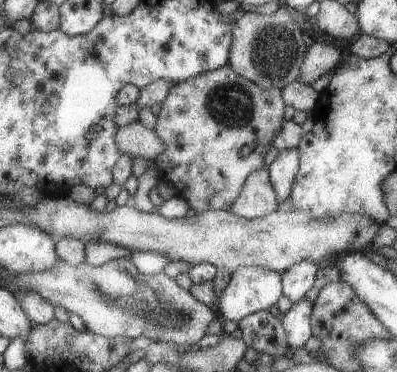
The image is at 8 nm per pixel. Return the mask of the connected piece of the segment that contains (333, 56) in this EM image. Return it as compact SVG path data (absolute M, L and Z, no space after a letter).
M316 39L307 51L306 62L303 63L303 76L300 76L299 81L306 85L313 84L323 74L336 70L337 62L339 62L337 46L329 42L321 43Z

